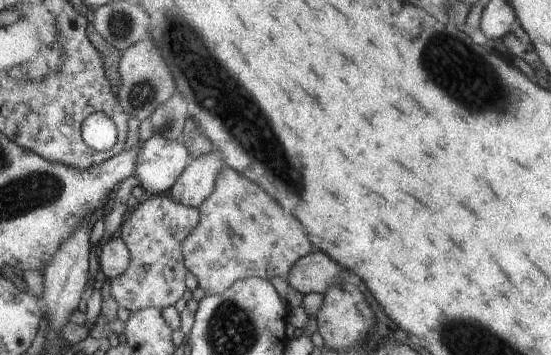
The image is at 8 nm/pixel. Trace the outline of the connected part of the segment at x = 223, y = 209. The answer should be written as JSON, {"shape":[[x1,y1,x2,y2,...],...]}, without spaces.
{"shape":[[225,165,216,179,212,194,197,207,200,213,199,223,182,243,185,267,195,275,198,287,206,295,220,294,243,278,273,279,281,277,287,281,292,267,301,258,315,251,310,239,307,239,301,223,285,213,261,187,253,183,240,172]]}

